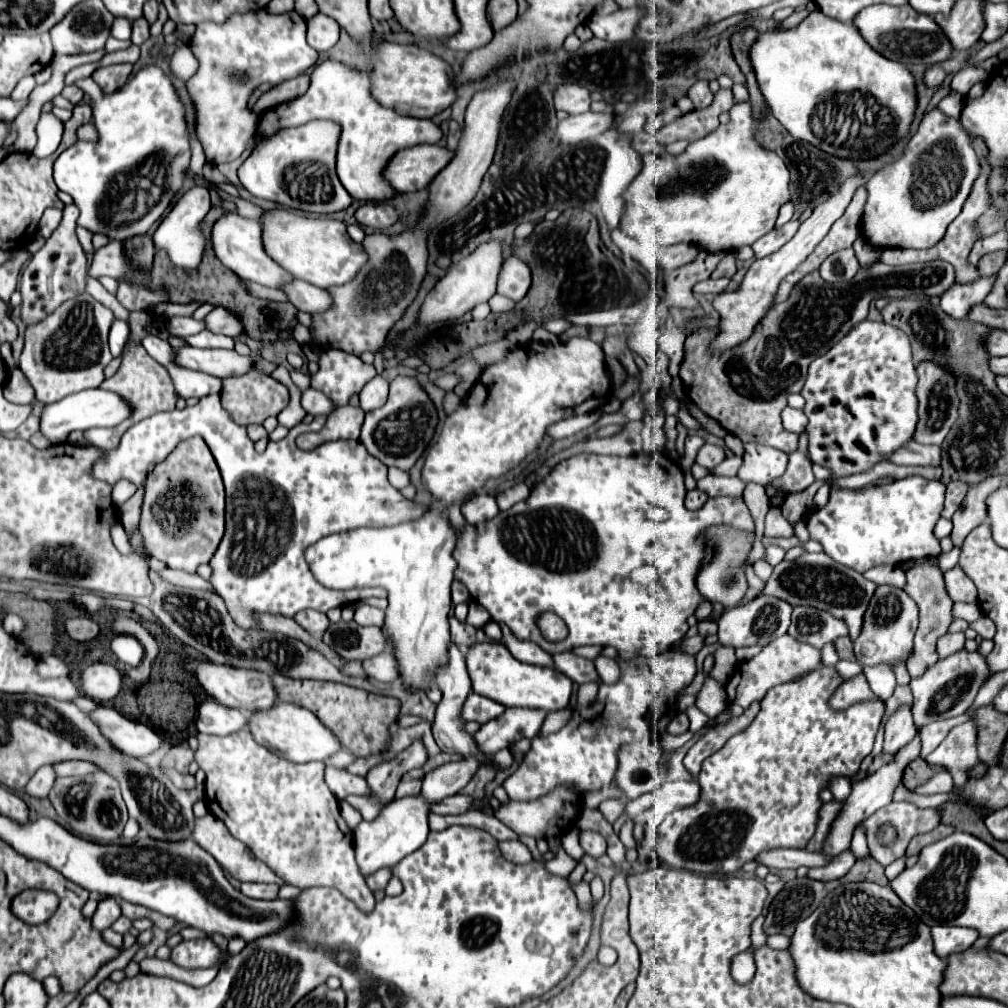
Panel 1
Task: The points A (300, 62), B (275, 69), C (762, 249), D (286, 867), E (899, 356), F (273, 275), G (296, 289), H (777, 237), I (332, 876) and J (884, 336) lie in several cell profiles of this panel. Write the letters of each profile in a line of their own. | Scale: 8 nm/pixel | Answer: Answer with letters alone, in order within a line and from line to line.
A B
C H
D I
E J
F
G

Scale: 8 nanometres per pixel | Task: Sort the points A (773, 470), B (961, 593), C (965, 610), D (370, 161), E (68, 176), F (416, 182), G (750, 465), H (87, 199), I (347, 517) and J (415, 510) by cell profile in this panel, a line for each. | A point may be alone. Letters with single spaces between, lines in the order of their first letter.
A G
B
C
D
E H
F
I J

